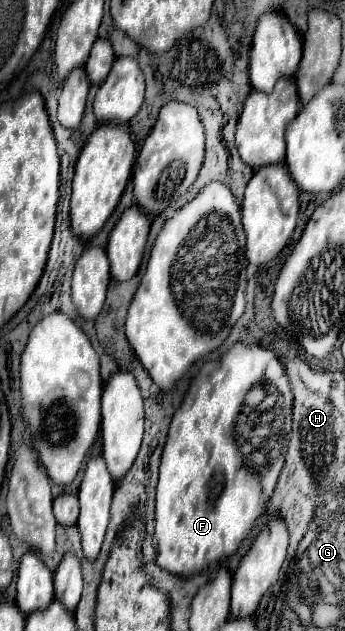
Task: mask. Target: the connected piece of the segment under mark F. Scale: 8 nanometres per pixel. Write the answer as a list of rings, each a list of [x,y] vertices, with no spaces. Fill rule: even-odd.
[[[237,343],[233,345],[223,357],[221,357],[221,363],[219,367],[207,377],[207,381],[211,383],[211,391],[209,393],[199,393],[199,379],[193,381],[193,385],[189,387],[181,407],[175,411],[173,419],[171,419],[171,427],[169,427],[169,435],[167,435],[167,443],[165,443],[165,449],[163,449],[163,457],[161,457],[161,469],[159,469],[159,483],[157,483],[157,507],[155,507],[155,531],[153,531],[153,541],[155,541],[155,547],[157,547],[157,565],[167,569],[169,573],[173,575],[183,575],[183,577],[191,577],[191,575],[197,575],[201,573],[203,569],[207,569],[212,562],[218,562],[224,557],[233,555],[239,545],[245,541],[245,537],[251,533],[253,525],[255,525],[255,519],[263,513],[265,509],[265,503],[267,499],[271,499],[273,491],[275,491],[275,485],[277,485],[277,479],[279,479],[279,473],[283,469],[283,463],[285,463],[285,455],[283,451],[279,451],[279,455],[275,455],[275,459],[269,459],[269,439],[271,435],[279,435],[279,439],[283,439],[283,427],[291,427],[291,409],[293,409],[293,393],[291,393],[291,387],[289,387],[289,379],[287,379],[287,373],[283,369],[283,365],[279,363],[279,359],[273,355],[273,351],[267,351],[263,347],[257,347],[257,345],[243,345],[243,343]],[[271,363],[271,395],[275,395],[275,399],[279,399],[279,407],[283,407],[283,411],[279,411],[279,407],[275,407],[275,399],[267,399],[267,391],[263,391],[263,387],[253,387],[253,385],[259,385],[265,381],[265,373],[267,373],[267,367]],[[235,441],[237,445],[241,447],[241,453],[243,453],[243,459],[245,461],[263,461],[263,459],[269,459],[269,461],[263,461],[267,463],[267,467],[253,467],[253,473],[251,473],[251,463],[239,463],[239,467],[235,467],[235,471],[231,471],[231,475],[223,475],[223,459],[227,459],[227,451],[231,451],[231,447],[235,447]]]

